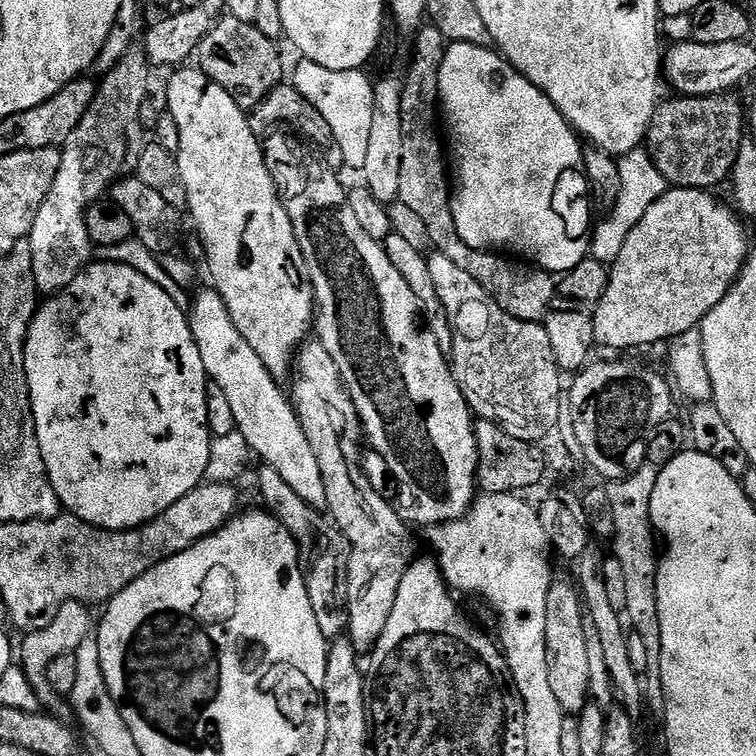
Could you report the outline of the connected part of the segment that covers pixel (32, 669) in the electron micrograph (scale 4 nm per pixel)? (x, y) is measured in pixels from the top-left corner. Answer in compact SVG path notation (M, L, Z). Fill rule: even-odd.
M77 600L66 602L58 610L58 614L54 614L50 626L25 635L23 637L24 641L18 644L19 667L24 669L30 686L34 686L34 694L38 694L41 705L57 718L67 717L70 708L66 703L65 697L58 695L50 686L48 667L50 666L50 662L54 662L54 658L75 653L77 646L82 641L89 639L90 633L94 628L94 616L92 620L92 616L88 612L91 612L89 605L79 604Z

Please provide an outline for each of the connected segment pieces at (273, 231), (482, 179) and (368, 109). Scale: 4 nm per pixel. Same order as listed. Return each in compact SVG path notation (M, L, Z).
M180 66L169 76L172 77L168 80L166 111L178 125L178 150L174 155L182 186L186 186L186 212L192 215L195 235L204 247L203 259L208 259L211 287L216 289L222 302L226 302L234 326L238 326L242 338L250 342L254 354L262 358L262 366L270 370L275 380L287 381L300 345L313 331L316 295L290 214L284 208L272 172L264 160L261 137L250 130L245 109L240 108L238 102L234 102L234 98L230 98L230 94L226 94L226 90L222 90L222 86L218 86L218 82L210 79L199 67Z
M449 43L444 50L442 66L438 74L438 90L440 99L438 101L439 111L442 113L442 124L448 127L448 136L446 132L446 144L456 157L451 157L450 164L454 169L454 183L451 185L452 193L452 213L454 214L454 226L458 226L458 238L466 242L466 246L471 248L483 248L485 250L495 250L500 254L511 254L516 258L523 258L531 262L537 268L543 268L545 272L553 274L563 274L574 270L578 262L582 262L590 252L590 233L594 227L594 205L588 190L588 179L584 173L584 148L582 140L574 131L571 124L564 119L546 98L538 86L534 86L513 64L509 64L499 51L492 48L483 48L473 44L453 44Z
M301 59L296 69L291 69L290 83L292 87L326 118L326 126L332 131L332 144L340 151L340 156L356 170L366 166L366 153L370 142L370 125L374 119L374 84L368 81L367 71L326 70L326 66L318 66L318 62Z

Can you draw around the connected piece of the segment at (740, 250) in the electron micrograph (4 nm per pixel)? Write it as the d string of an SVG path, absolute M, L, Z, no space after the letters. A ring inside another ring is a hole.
M669 187L642 214L642 222L630 230L622 254L612 261L606 294L594 305L594 334L597 345L608 348L644 348L647 344L669 342L691 328L699 328L706 314L726 298L729 288L744 269L750 245L744 233L745 221L731 207L719 204L711 191L702 188Z

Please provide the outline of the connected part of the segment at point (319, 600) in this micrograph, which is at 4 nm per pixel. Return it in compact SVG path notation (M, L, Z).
M269 464L259 465L260 473L256 484L260 487L260 500L265 509L271 512L294 538L300 551L300 569L306 582L306 594L310 594L310 606L314 609L314 619L324 639L331 642L341 639L347 633L350 622L348 609L348 587L350 586L350 554L352 547L339 528L327 515L312 508Z

